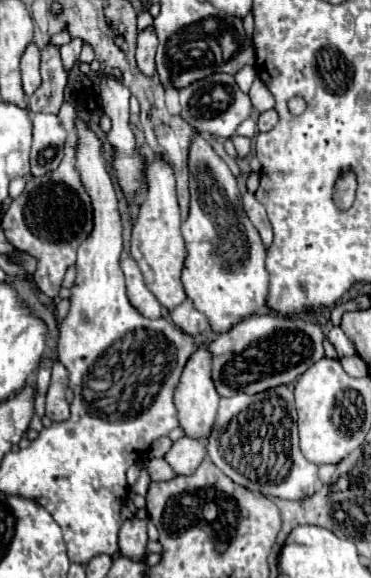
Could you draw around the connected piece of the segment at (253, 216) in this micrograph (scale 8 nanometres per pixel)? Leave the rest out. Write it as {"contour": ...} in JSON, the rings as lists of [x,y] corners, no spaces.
{"contour":[[[253,193],[243,195],[243,209],[245,209],[247,217],[251,219],[251,223],[257,227],[257,231],[263,239],[263,245],[269,247],[271,241],[273,241],[273,231],[271,231],[271,225],[269,225],[269,219],[267,219],[267,213],[265,213],[263,205],[255,199]]]}

